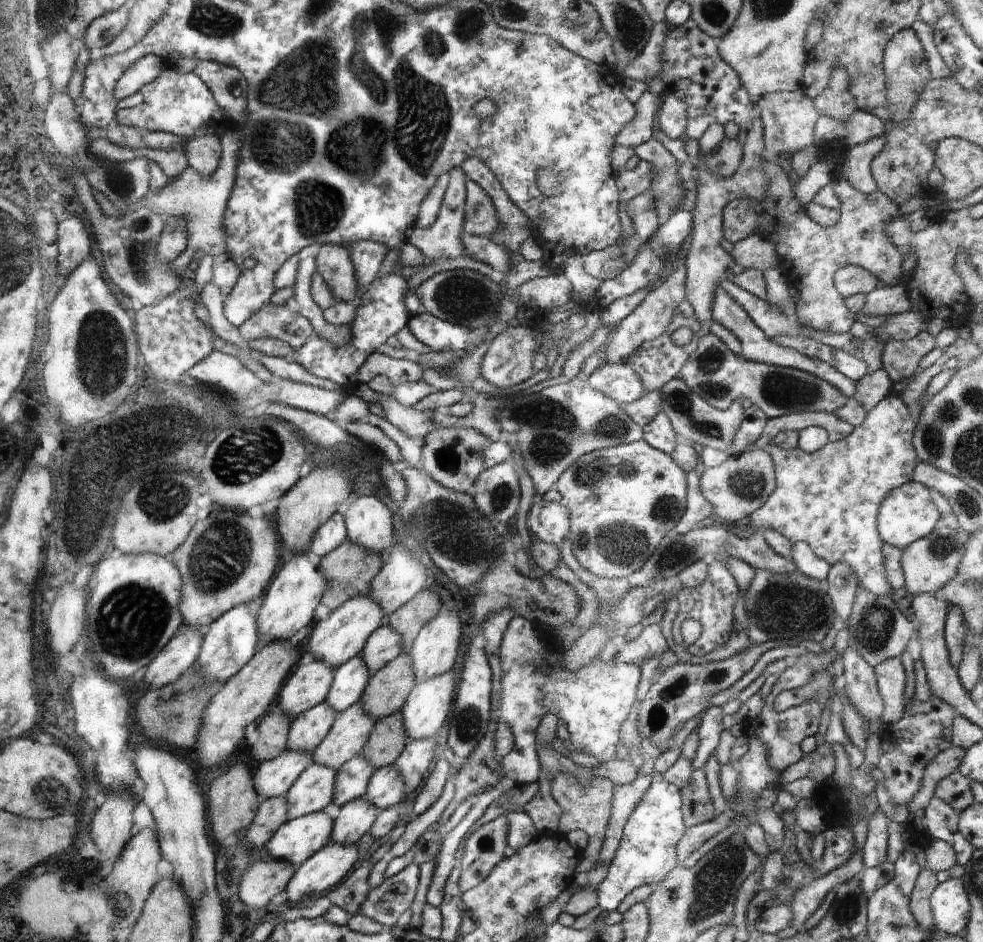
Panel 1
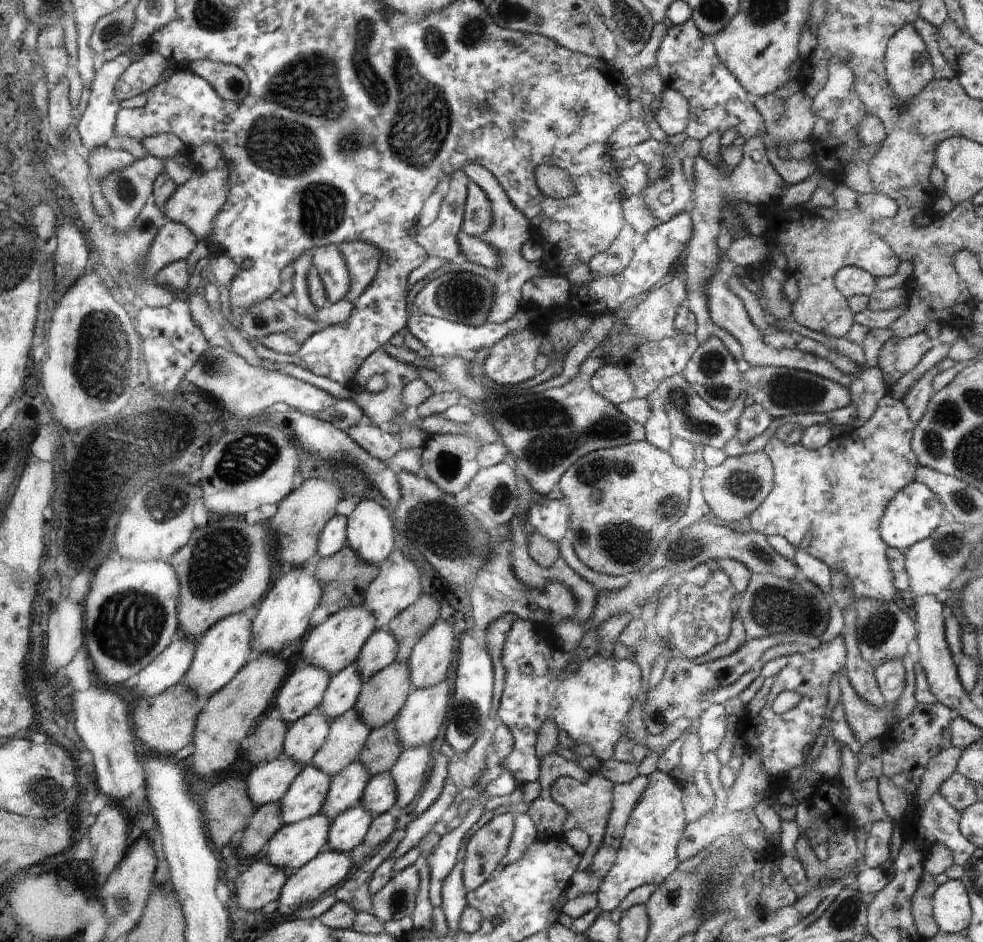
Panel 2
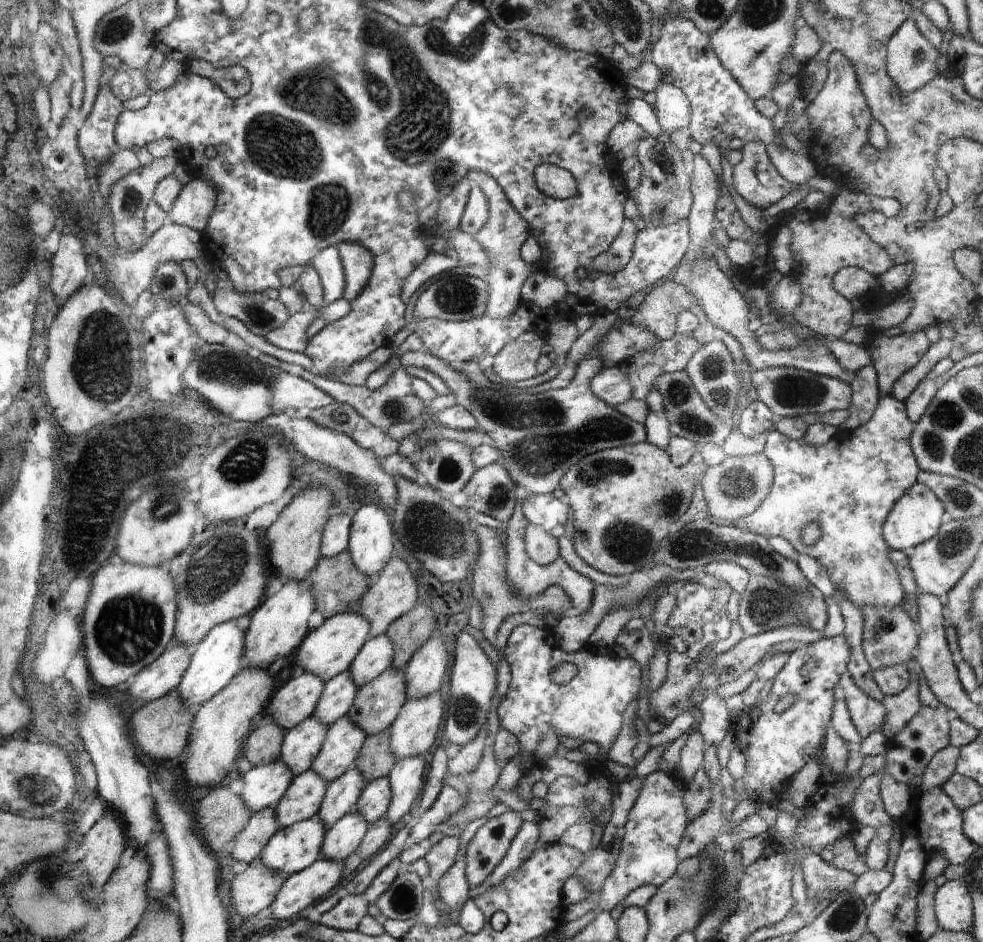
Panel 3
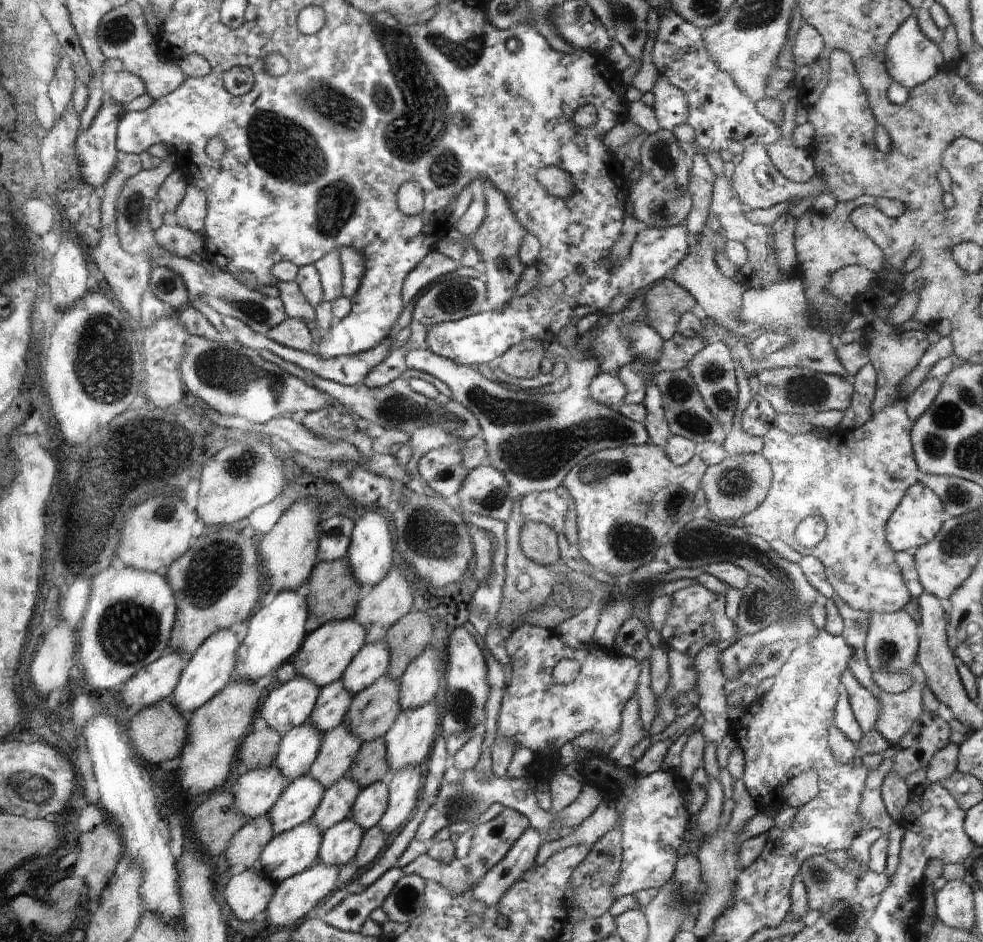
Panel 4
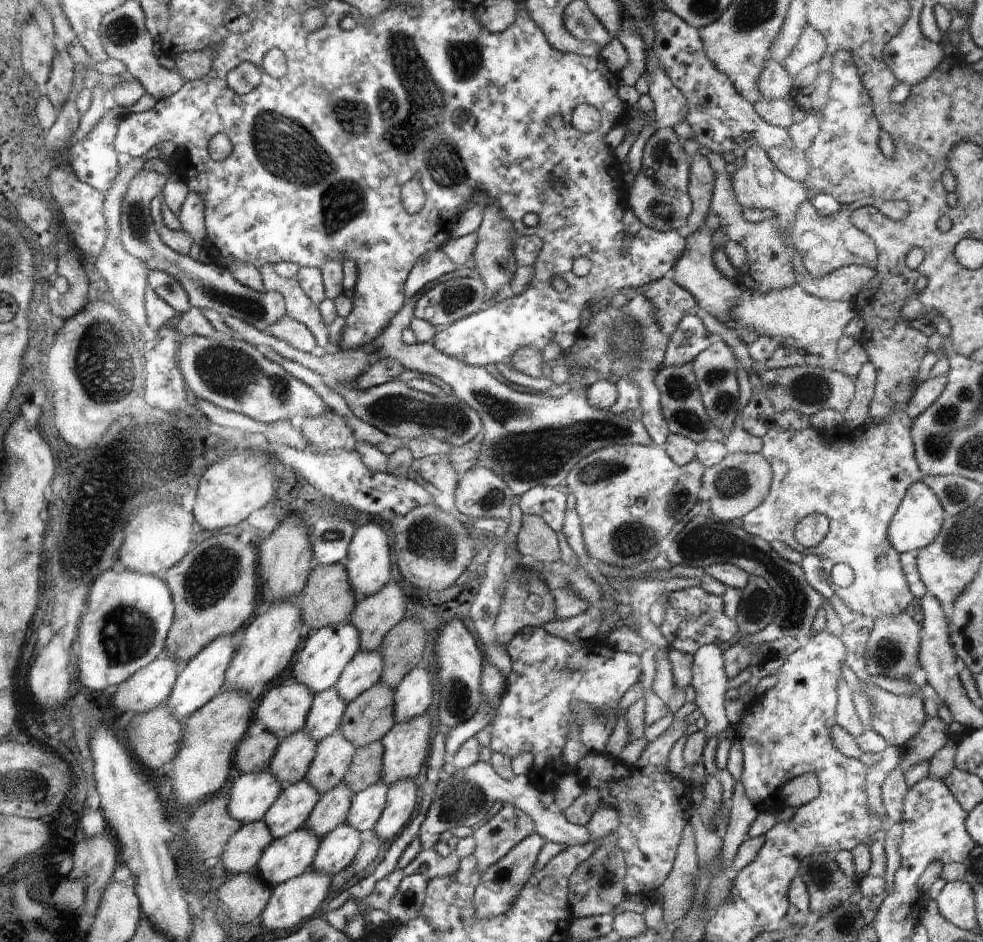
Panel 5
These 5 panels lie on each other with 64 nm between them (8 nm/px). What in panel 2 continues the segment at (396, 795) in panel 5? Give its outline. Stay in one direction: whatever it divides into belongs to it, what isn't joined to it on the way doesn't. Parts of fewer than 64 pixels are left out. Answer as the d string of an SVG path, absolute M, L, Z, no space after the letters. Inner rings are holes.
M406 748L398 757L397 764L393 766L394 782L397 783L397 804L393 809L395 815L398 810L405 808L416 798L423 788L424 772L428 768L430 760L430 748Z

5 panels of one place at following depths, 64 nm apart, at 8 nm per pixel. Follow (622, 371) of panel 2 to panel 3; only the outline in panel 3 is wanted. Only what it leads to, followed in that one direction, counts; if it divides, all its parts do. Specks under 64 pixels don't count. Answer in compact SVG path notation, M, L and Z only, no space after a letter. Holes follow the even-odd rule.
M602 367L591 382L594 396L606 404L610 403L610 406L617 407L632 399L632 386L620 367Z

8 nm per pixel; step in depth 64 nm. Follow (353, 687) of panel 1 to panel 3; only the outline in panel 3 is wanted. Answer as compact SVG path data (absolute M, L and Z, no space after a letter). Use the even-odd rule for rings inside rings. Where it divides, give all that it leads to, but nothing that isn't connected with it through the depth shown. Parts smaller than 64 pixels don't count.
M348 670L325 682L325 690L313 714L314 718L318 718L326 728L329 728L348 714L353 701L356 700L358 690Z

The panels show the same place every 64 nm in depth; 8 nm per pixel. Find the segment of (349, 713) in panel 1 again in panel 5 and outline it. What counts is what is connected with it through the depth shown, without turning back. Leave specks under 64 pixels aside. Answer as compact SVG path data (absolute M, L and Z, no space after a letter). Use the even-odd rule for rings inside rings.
M340 728L330 734L329 737L323 738L317 743L317 756L314 758L312 765L310 766L308 776L305 778L306 782L310 783L318 790L318 794L326 794L329 790L332 790L336 785L340 785L345 778L345 774L348 772L349 767L352 765L354 754L357 752L357 747L353 742L346 740L342 734L340 734Z

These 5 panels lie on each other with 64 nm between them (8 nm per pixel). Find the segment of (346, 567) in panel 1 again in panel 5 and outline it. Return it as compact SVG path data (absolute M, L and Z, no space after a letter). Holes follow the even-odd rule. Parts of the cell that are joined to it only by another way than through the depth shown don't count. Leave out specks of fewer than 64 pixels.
M338 562L338 564L330 564L330 566L315 563L298 604L301 607L302 618L306 618L306 624L310 627L309 636L325 626L344 624L344 620L351 616L350 612L352 612L356 600L354 591L350 588L349 573L343 563Z

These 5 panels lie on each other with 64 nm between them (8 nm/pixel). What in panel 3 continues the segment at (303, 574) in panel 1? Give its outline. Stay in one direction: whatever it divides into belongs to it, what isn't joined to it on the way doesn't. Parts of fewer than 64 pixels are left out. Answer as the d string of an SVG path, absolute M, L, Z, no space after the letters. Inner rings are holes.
M285 580L283 586L273 589L266 602L251 614L250 626L245 633L245 646L243 656L243 666L246 668L260 668L265 670L270 668L278 656L286 658L290 652L305 640L306 630L308 630L308 618L314 610L314 594L310 581Z

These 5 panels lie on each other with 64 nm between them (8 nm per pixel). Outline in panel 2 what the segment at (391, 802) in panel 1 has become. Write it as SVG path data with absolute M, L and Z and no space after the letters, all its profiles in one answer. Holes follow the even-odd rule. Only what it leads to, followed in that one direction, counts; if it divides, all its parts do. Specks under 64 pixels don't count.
M392 771L369 777L360 804L370 811L372 818L393 811L397 804L397 783L394 782Z

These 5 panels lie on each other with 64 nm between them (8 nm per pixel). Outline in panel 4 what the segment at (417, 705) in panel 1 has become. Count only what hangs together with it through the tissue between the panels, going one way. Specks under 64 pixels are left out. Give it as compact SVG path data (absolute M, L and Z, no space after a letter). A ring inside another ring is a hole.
M434 701L401 712L396 724L385 734L386 758L389 759L391 773L418 768L428 756L438 730L438 708Z

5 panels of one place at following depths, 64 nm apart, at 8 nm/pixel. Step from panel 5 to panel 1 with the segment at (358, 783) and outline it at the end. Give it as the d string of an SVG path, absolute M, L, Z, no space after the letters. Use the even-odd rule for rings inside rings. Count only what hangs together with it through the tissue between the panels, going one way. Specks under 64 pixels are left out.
M402 709L392 716L379 720L369 737L368 744L361 750L361 755L374 766L374 770L383 766L392 766L404 752L408 744Z

